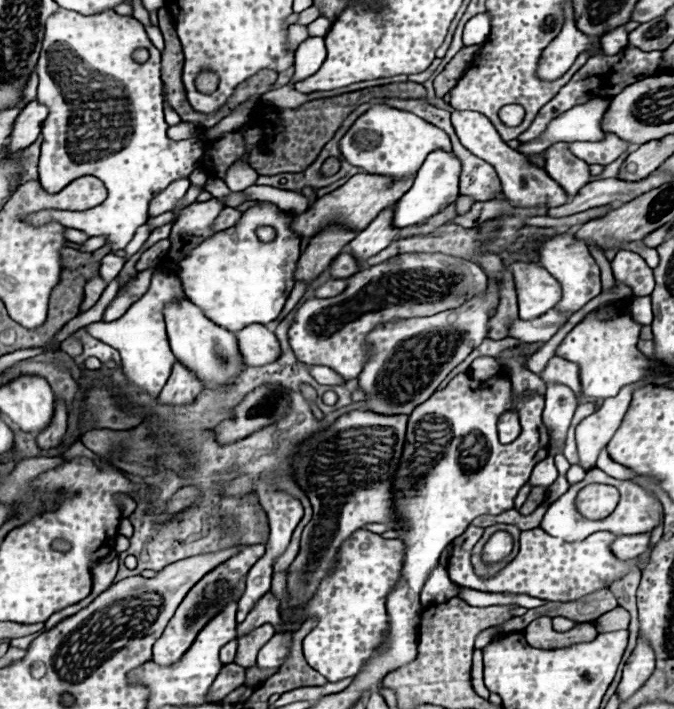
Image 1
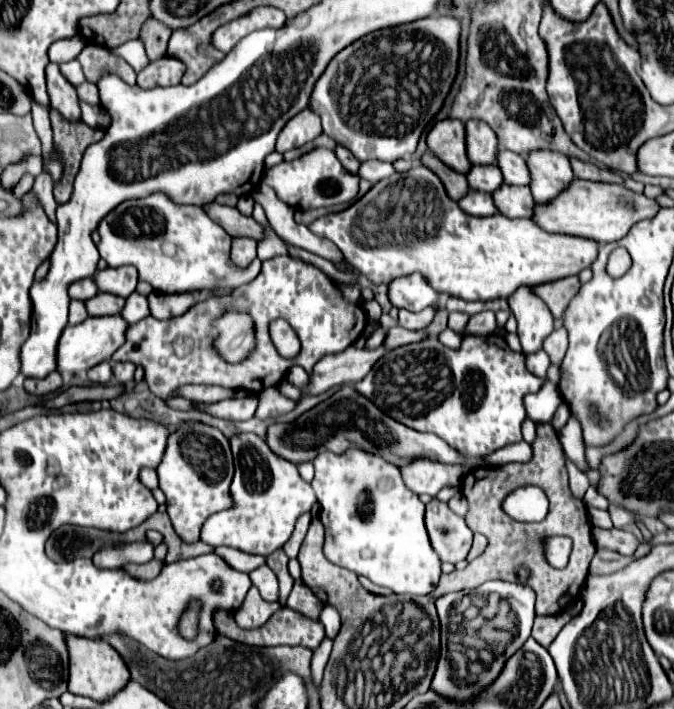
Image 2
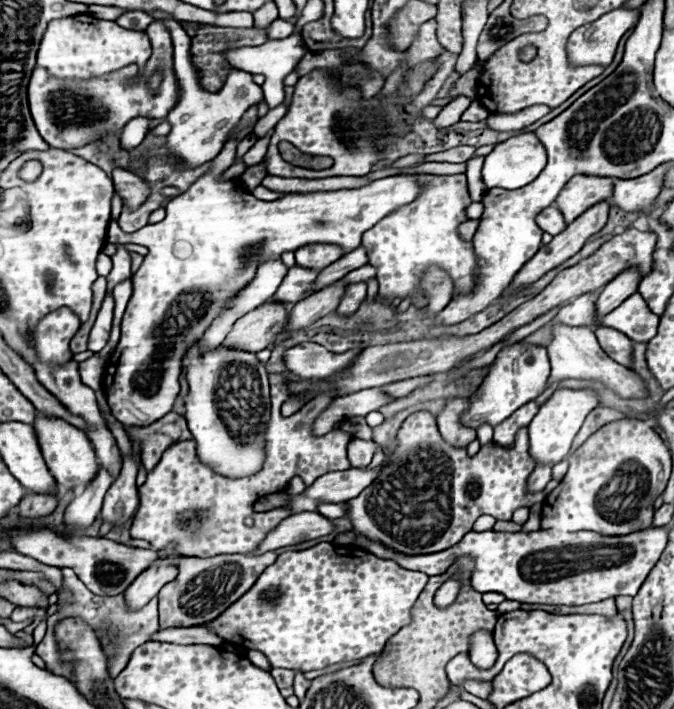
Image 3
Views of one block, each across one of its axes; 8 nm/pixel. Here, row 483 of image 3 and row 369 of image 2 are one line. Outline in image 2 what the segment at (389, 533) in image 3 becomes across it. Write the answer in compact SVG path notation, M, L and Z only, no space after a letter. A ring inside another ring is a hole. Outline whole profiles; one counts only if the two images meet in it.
M464 336L460 350L450 350L440 344L438 338L428 338L428 342L416 342L412 346L402 346L390 350L370 374L360 380L354 388L370 398L380 410L384 410L394 420L414 428L418 432L432 432L452 444L466 456L492 454L504 446L522 442L522 422L526 420L524 396L538 392L544 382L526 370L524 354L512 352L502 336Z

